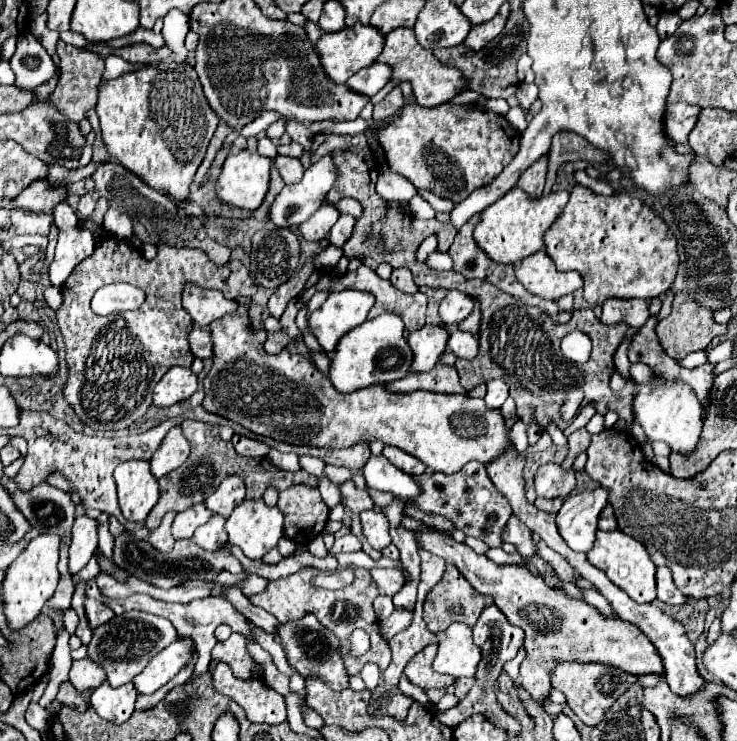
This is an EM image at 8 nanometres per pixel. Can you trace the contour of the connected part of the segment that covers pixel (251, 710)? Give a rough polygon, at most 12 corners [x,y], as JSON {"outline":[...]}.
{"outline":[[226,663],[214,689],[238,701],[253,723],[287,720],[280,693],[260,679],[238,679]]}

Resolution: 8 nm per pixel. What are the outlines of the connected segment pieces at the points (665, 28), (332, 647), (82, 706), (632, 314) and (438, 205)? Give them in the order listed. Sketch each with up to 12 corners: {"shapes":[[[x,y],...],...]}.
{"shapes":[[[662,11],[658,15],[660,39],[674,33],[682,19],[678,13]],[[312,613],[280,623],[290,667],[334,691],[348,687],[338,639]],[[64,681],[58,689],[56,701],[78,711],[86,711],[80,693],[74,685]],[[606,299],[602,323],[640,327],[650,317],[648,303]],[[417,189],[436,212],[450,213],[455,204],[431,191]]]}

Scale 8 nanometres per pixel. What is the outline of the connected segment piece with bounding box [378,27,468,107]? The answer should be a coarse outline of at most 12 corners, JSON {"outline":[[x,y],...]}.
{"outline":[[408,27],[386,35],[378,61],[434,107],[468,89]]}

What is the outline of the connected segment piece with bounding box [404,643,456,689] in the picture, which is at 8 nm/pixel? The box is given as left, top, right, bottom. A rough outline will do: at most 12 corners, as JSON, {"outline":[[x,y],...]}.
{"outline":[[438,645],[412,657],[404,675],[422,689],[446,689],[454,677],[432,669]]}

